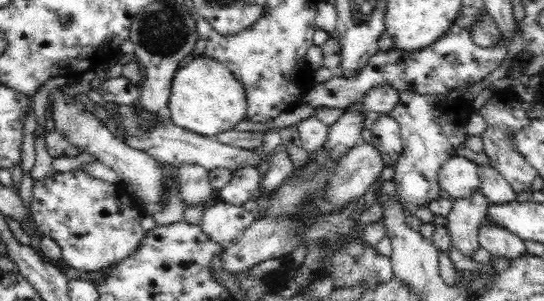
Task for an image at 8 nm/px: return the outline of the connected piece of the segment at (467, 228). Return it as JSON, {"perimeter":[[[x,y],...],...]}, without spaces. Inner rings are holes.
{"perimeter":[[[480,187],[472,189],[469,195],[453,201],[451,211],[446,216],[451,244],[469,257],[479,247],[477,234],[482,220],[488,216],[490,201]]]}

